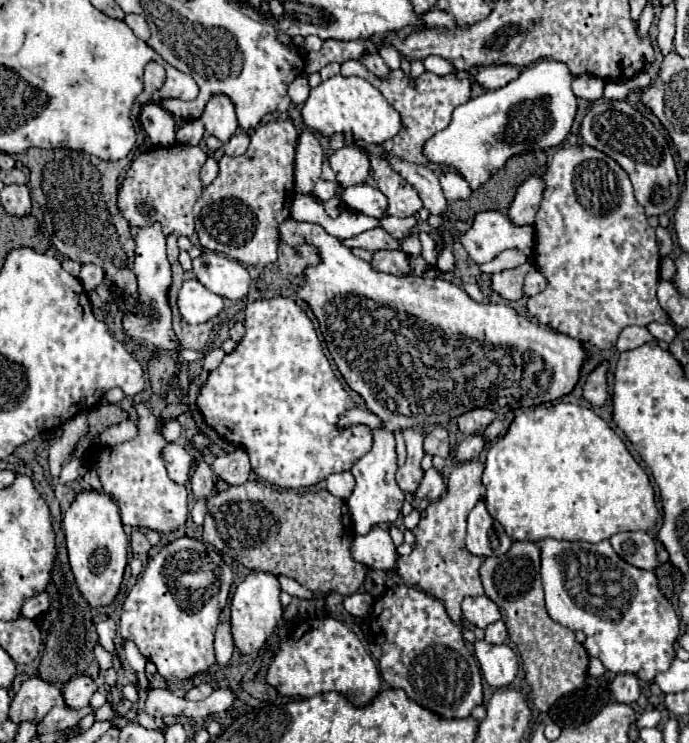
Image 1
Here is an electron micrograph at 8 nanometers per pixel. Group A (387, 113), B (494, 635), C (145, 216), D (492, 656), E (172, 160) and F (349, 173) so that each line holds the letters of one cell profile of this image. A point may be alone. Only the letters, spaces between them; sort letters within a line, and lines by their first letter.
A
B
C E
D
F

